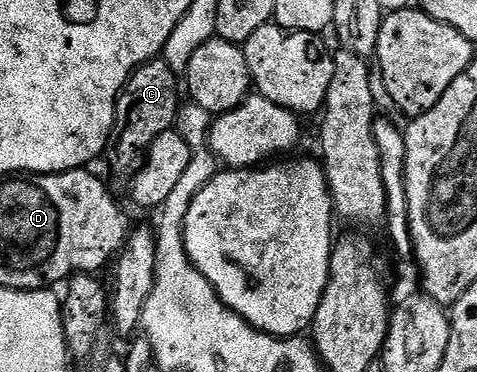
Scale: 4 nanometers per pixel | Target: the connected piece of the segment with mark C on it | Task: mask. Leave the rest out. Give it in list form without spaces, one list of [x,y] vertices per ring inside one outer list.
[[[162,56],[146,61],[144,65],[133,71],[133,75],[124,83],[119,93],[115,104],[111,139],[107,142],[105,162],[107,161],[113,176],[134,178],[147,156],[147,150],[157,139],[157,135],[172,132],[180,116],[178,115],[179,89],[181,93],[180,78]]]

